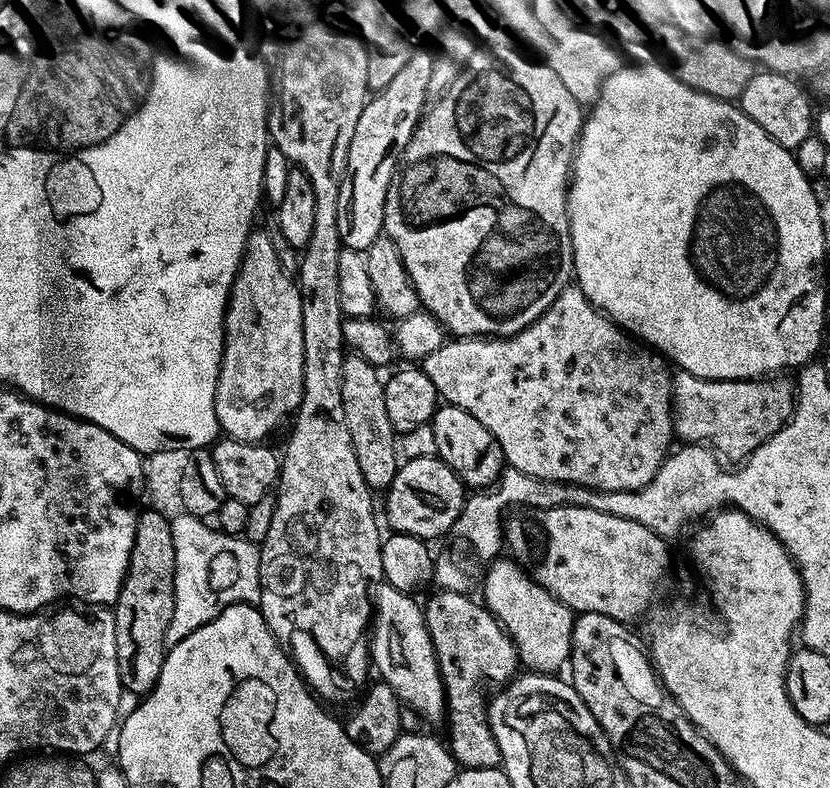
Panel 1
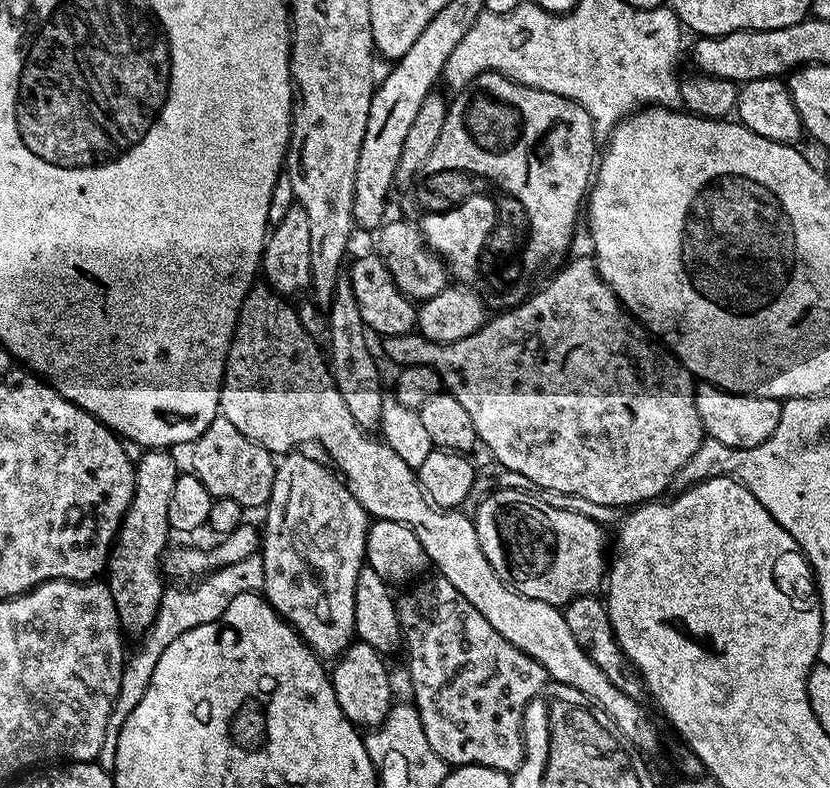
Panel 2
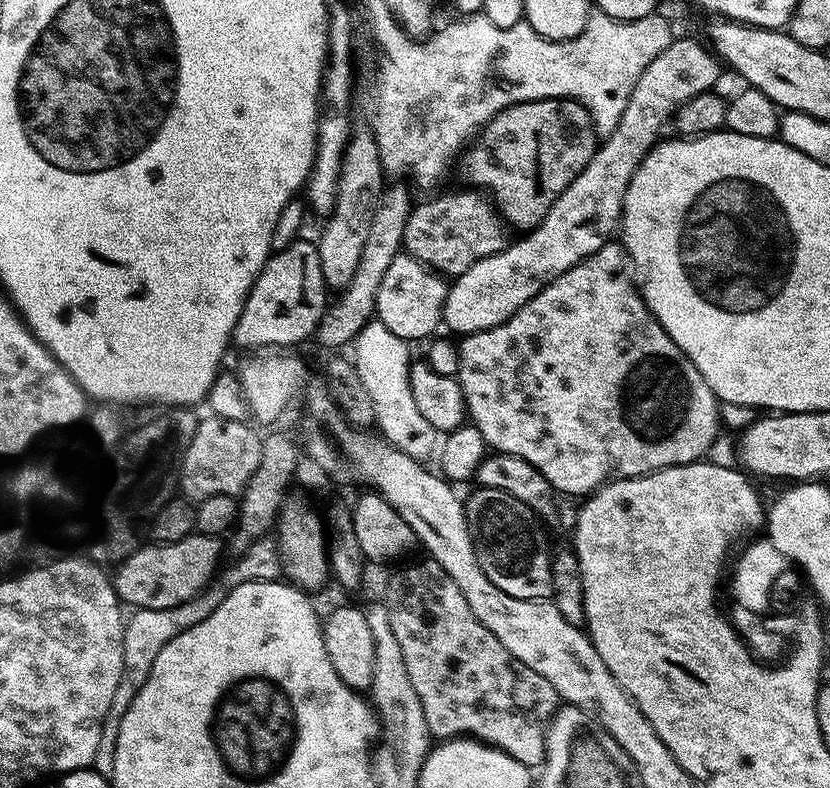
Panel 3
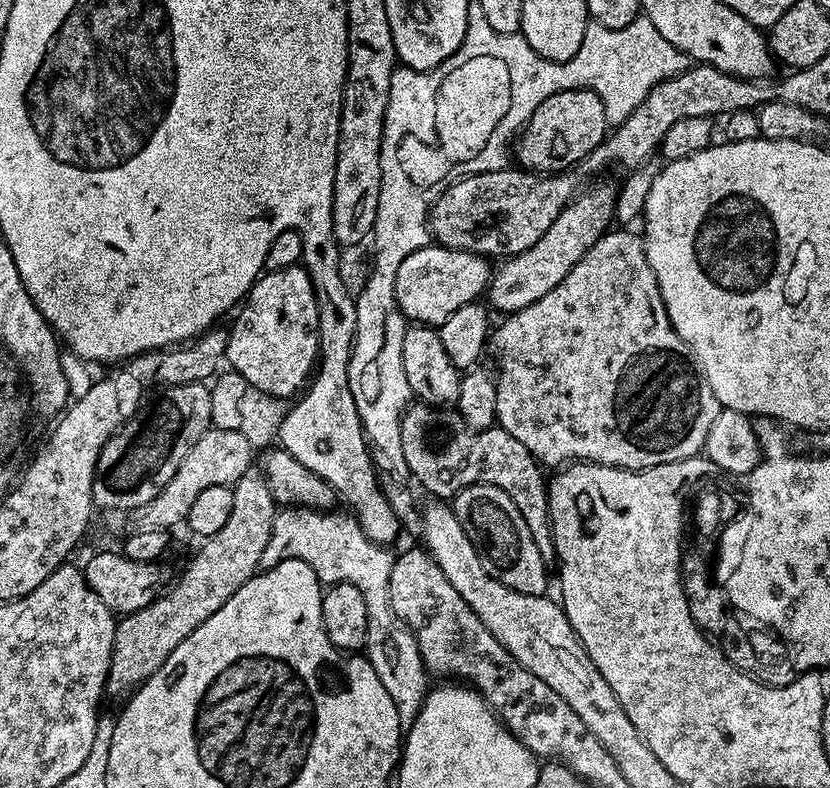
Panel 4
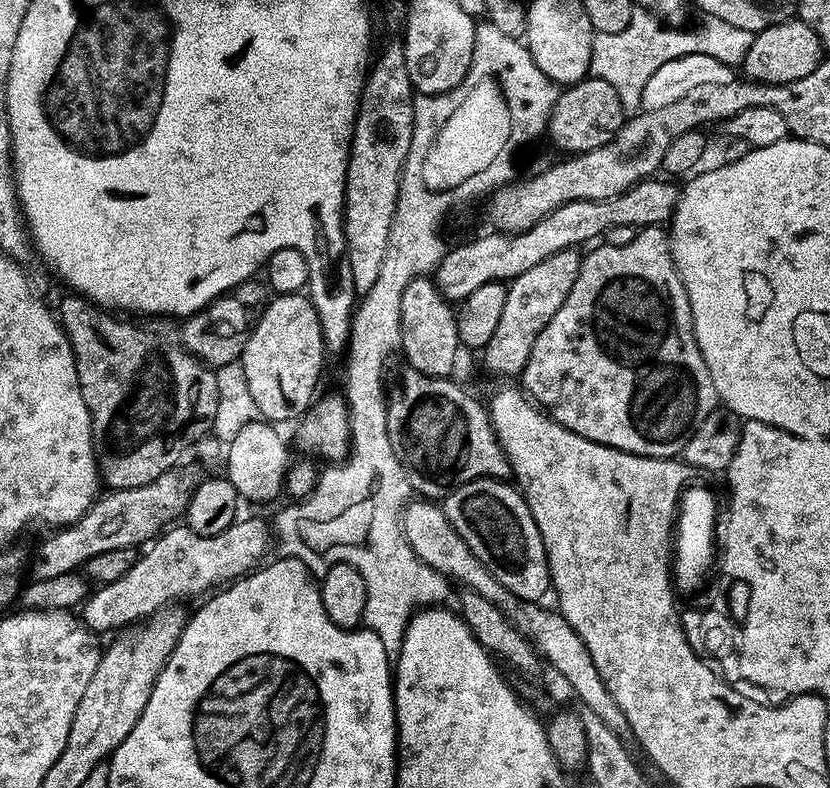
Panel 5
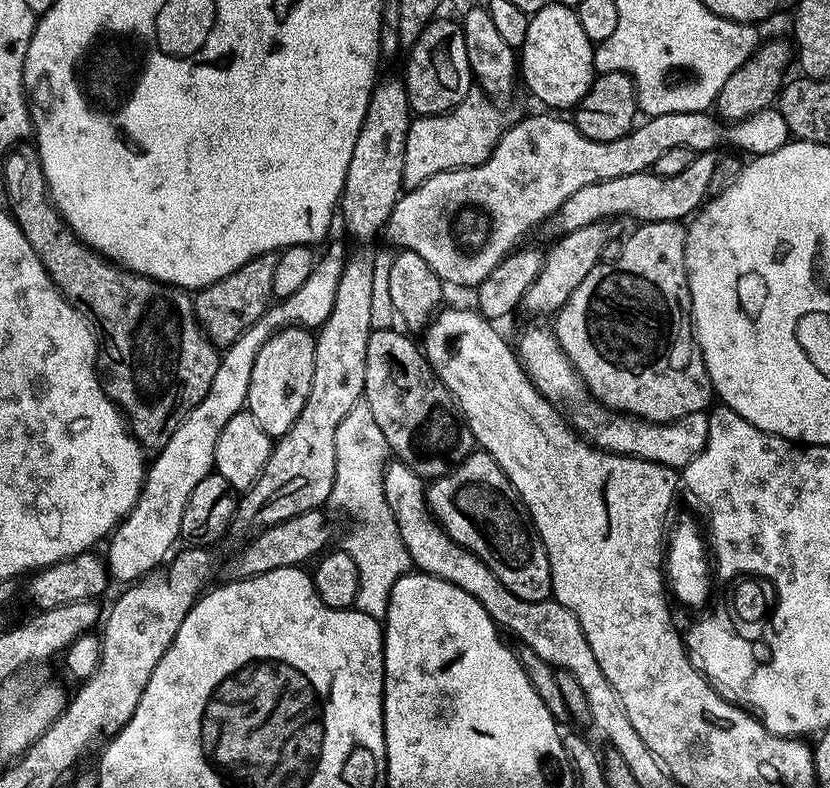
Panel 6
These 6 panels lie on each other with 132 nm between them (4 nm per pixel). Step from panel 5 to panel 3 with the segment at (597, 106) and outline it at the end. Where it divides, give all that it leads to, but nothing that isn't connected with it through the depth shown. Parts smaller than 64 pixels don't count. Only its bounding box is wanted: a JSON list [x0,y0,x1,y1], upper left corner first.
[458,100,597,230]

